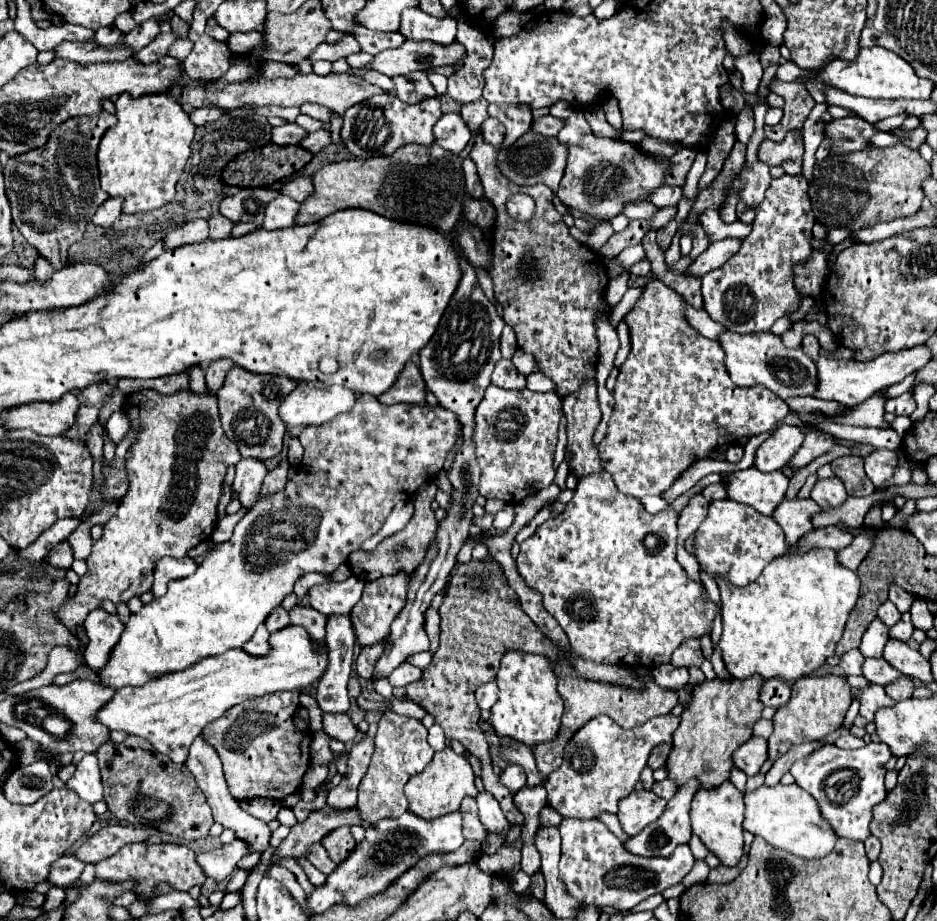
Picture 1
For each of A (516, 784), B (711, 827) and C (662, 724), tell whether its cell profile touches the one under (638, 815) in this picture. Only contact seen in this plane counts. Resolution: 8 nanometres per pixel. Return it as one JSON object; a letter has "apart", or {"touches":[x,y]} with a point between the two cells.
{"A":"apart","B":"apart","C":{"touches":[621,799]}}

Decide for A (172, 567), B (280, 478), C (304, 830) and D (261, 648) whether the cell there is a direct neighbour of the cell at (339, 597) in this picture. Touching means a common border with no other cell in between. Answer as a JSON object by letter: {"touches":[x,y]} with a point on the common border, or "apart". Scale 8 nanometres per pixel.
{"A":"apart","B":"apart","C":"apart","D":"apart"}

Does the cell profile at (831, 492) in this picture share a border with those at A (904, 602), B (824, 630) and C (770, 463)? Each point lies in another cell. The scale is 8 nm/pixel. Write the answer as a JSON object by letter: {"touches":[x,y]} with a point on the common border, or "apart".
{"A":"apart","B":"apart","C":"apart"}

